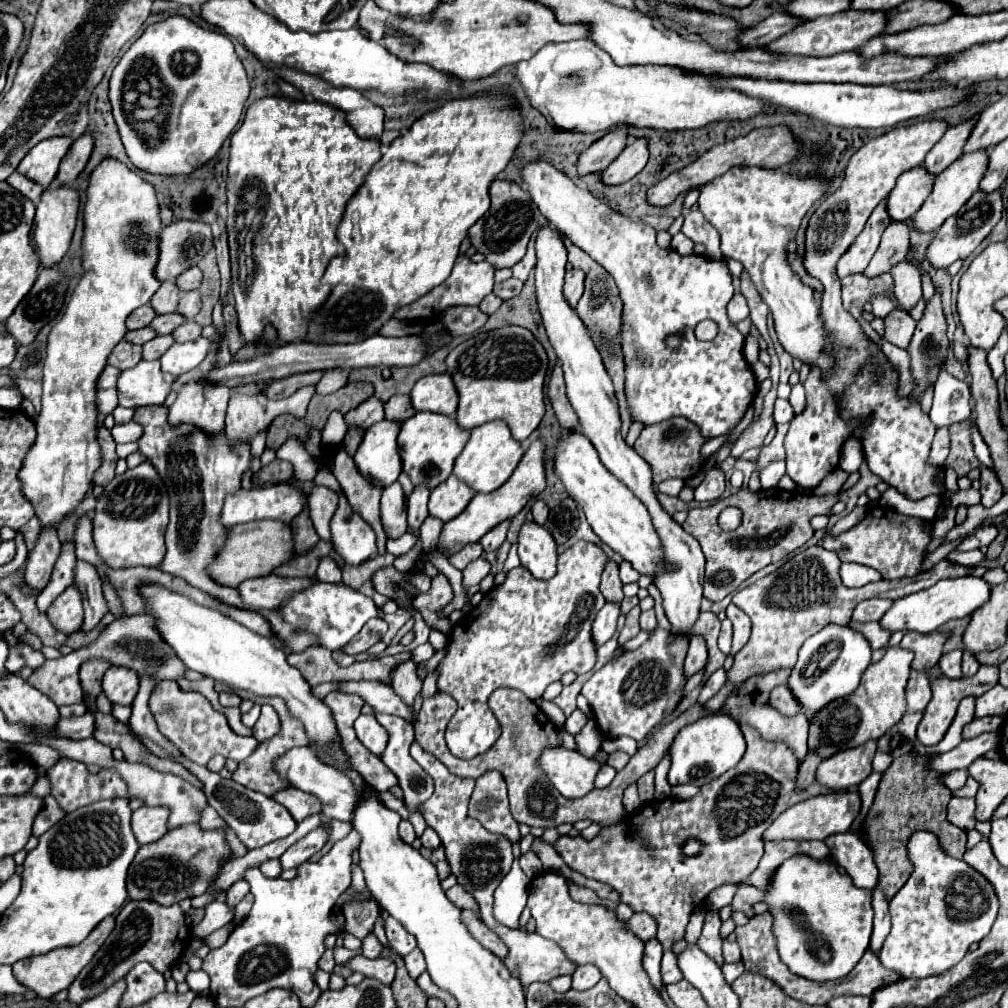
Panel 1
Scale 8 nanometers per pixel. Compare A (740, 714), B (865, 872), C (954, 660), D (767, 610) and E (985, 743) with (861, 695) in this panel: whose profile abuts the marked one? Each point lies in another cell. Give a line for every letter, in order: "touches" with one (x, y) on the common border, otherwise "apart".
A: touches (808, 736)
B: apart
C: apart
D: apart
E: apart

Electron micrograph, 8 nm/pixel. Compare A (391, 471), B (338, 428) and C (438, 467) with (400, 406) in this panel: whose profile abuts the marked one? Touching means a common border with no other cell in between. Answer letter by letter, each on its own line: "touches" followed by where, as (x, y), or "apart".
A: touches (392, 420)
B: apart
C: touches (408, 418)

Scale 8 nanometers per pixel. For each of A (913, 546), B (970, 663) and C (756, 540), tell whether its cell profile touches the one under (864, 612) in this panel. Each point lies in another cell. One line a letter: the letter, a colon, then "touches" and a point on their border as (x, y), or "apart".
A: apart
B: apart
C: apart

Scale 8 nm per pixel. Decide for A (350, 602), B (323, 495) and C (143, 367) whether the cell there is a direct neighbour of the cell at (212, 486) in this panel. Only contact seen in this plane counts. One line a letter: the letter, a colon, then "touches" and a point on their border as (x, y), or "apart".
A: touches (297, 628)
B: apart
C: touches (149, 405)

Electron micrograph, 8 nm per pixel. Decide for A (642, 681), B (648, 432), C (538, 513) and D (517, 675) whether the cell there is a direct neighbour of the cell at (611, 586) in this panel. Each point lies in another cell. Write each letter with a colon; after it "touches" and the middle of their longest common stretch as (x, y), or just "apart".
A: apart
B: apart
C: apart
D: touches (600, 583)

